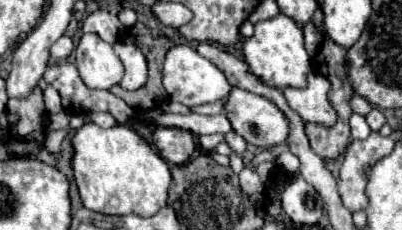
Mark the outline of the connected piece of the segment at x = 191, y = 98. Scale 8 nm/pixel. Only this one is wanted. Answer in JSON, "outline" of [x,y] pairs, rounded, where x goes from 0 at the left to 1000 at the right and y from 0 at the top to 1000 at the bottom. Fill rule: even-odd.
{"outline":[[[435,196],[415,222],[410,274],[405,274],[405,378],[410,378],[425,439],[445,439],[470,465],[560,430],[570,413],[570,396],[580,387],[570,370],[565,335],[555,326],[555,309],[545,291],[535,291],[520,257],[500,248],[470,196]]]}

